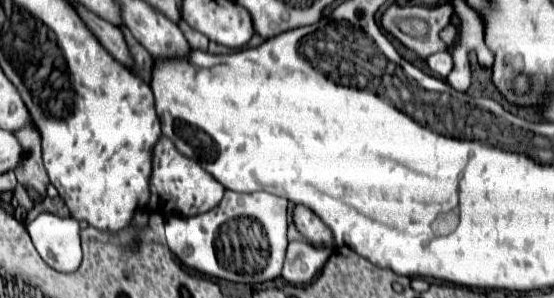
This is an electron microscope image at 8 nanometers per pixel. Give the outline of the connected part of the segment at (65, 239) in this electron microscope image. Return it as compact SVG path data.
M41 212L37 220L29 224L29 232L37 252L57 272L75 272L81 266L77 220L59 218L49 212Z

